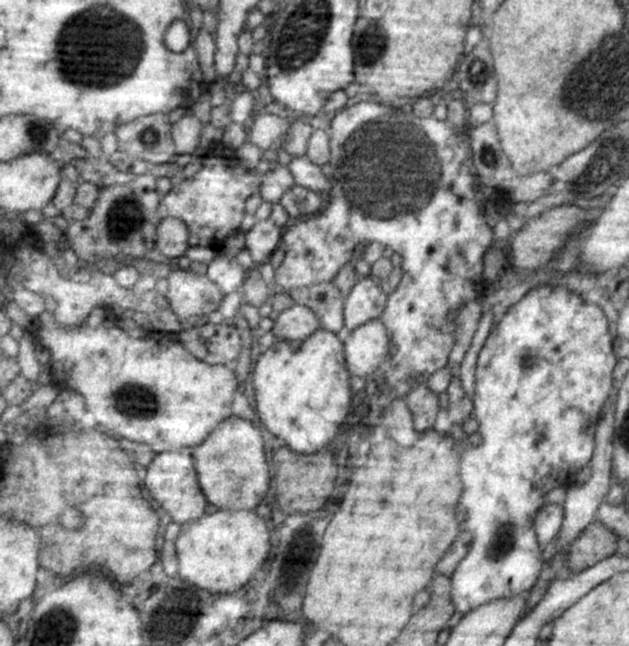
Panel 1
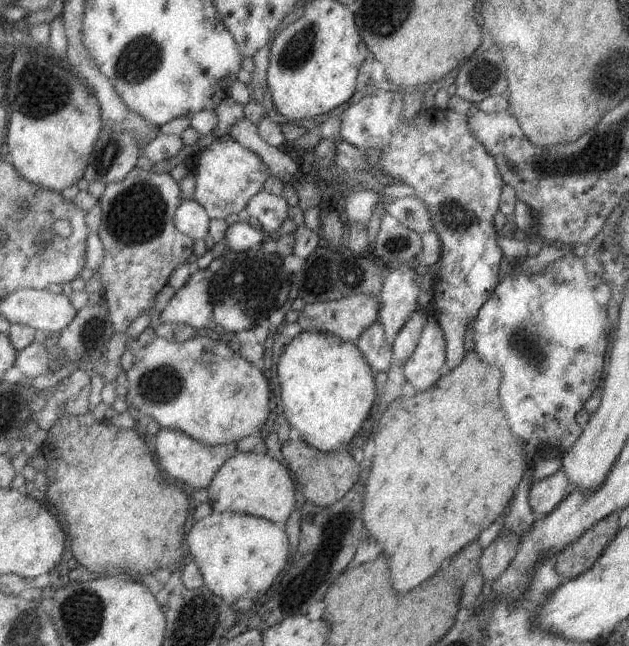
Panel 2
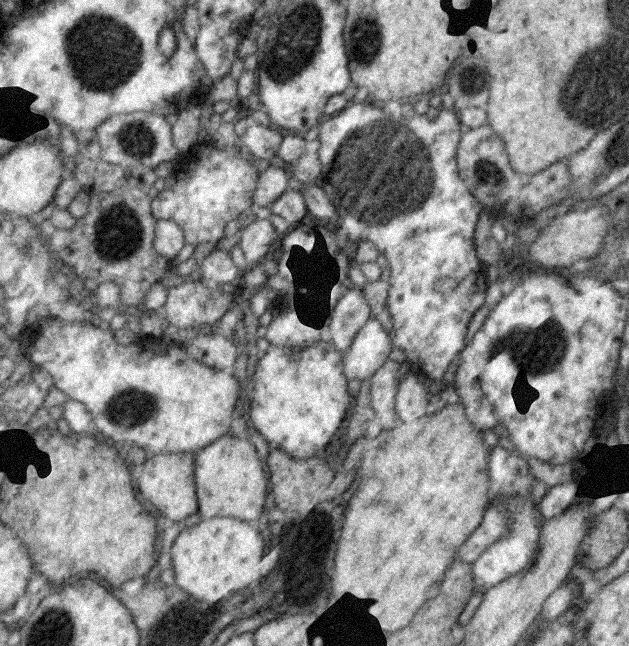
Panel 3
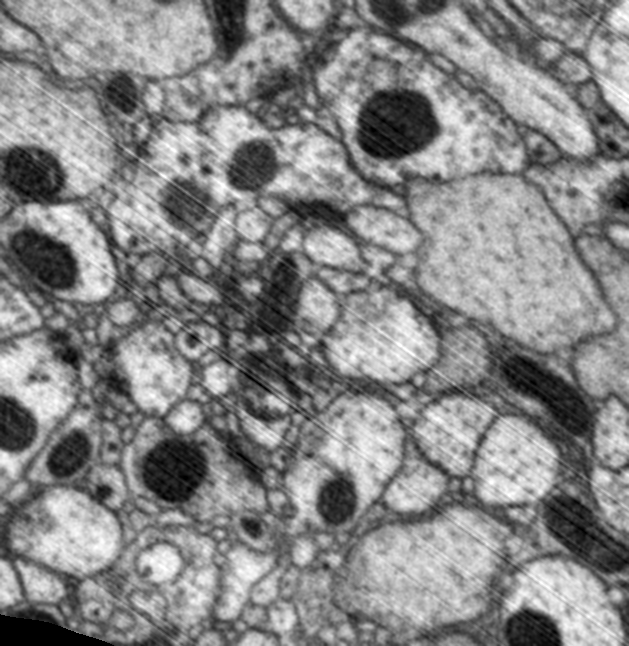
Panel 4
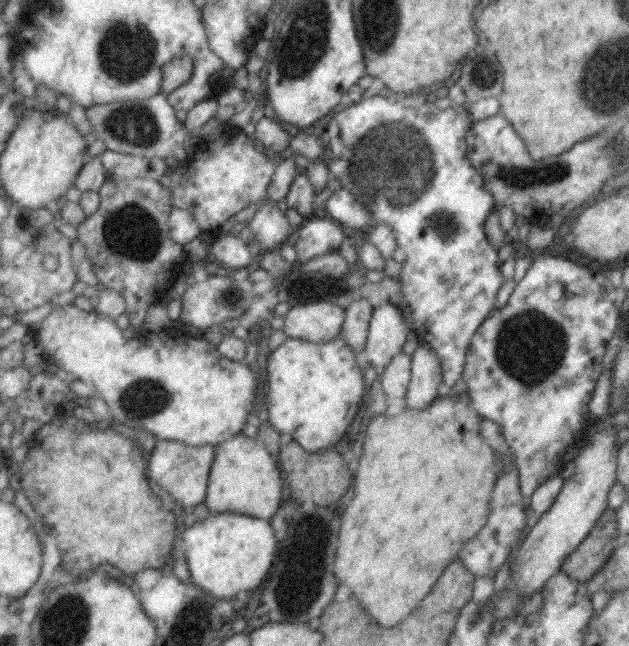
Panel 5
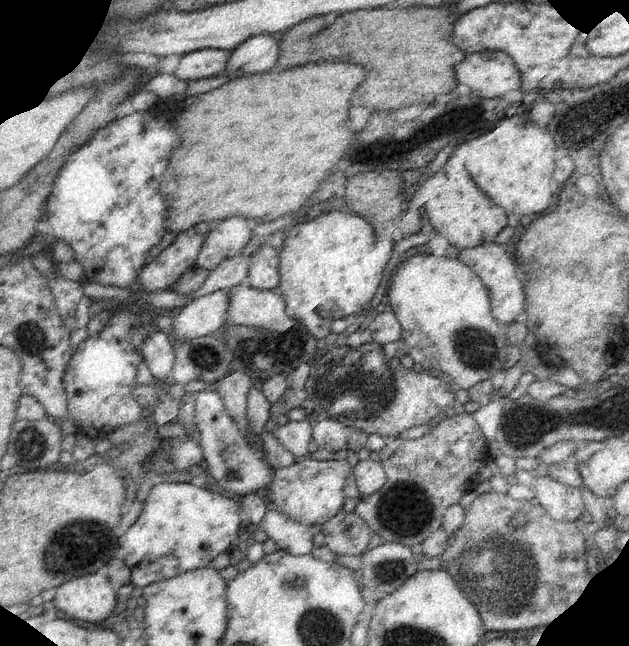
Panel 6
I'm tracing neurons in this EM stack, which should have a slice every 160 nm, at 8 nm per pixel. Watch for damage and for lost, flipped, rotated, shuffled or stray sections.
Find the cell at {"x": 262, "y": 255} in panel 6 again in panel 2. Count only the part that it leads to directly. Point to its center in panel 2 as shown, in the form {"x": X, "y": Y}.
{"x": 375, "y": 346}

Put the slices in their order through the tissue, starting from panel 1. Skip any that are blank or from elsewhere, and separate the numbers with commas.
1, 3, 5, 4, 2, 6

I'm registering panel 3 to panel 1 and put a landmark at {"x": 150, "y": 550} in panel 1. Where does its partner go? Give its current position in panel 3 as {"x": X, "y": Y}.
{"x": 141, "y": 557}

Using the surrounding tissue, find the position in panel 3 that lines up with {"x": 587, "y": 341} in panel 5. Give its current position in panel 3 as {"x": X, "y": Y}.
{"x": 596, "y": 334}

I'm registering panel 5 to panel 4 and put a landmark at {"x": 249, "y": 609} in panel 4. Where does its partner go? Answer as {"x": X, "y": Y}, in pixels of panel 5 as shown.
{"x": 21, "y": 338}

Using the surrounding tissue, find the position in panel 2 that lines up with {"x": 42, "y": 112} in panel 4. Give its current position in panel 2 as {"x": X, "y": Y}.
{"x": 443, "y": 3}

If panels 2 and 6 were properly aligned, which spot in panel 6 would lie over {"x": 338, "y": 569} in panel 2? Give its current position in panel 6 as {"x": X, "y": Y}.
{"x": 422, "y": 111}

